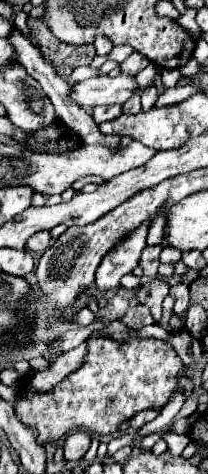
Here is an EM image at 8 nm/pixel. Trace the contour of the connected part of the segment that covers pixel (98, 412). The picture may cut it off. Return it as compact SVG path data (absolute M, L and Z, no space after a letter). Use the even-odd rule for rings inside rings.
M92 336L88 342L88 350L84 362L78 370L68 374L60 384L50 388L48 392L36 392L26 384L26 376L20 378L20 392L16 402L16 416L38 430L38 442L48 444L62 438L68 432L78 428L88 428L96 434L114 434L124 420L130 420L134 414L148 410L148 408L162 408L170 400L172 392L178 388L178 370L182 368L182 360L178 358L176 350L166 340L146 338L146 340L130 340L130 342L116 342L106 336Z

